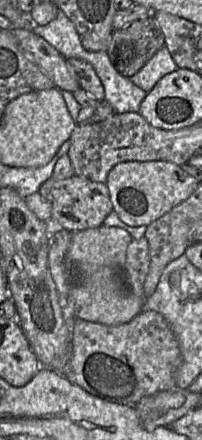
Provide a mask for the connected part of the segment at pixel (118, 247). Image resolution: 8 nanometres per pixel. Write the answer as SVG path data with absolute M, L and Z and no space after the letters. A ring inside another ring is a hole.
M102 225L73 232L67 261L75 277L69 293L74 317L115 326L131 321L143 311L145 299L128 292L122 285L122 267L132 240L130 233L119 227Z

